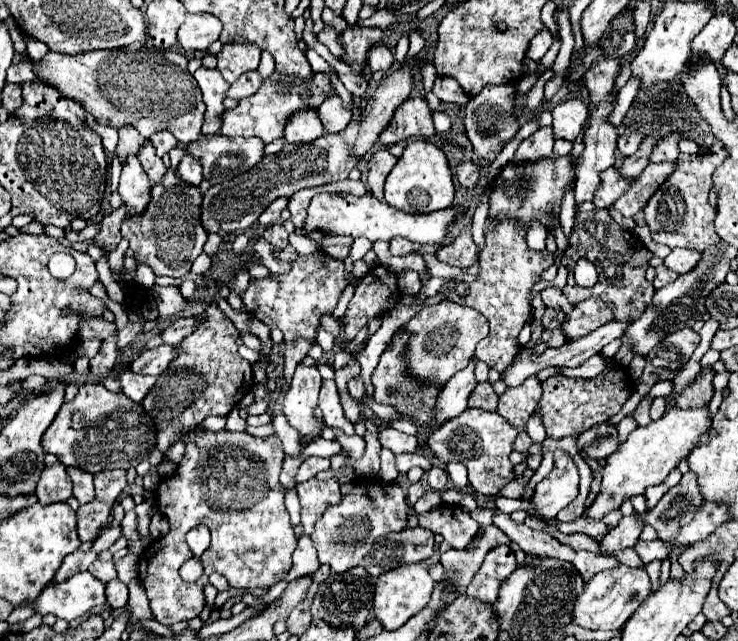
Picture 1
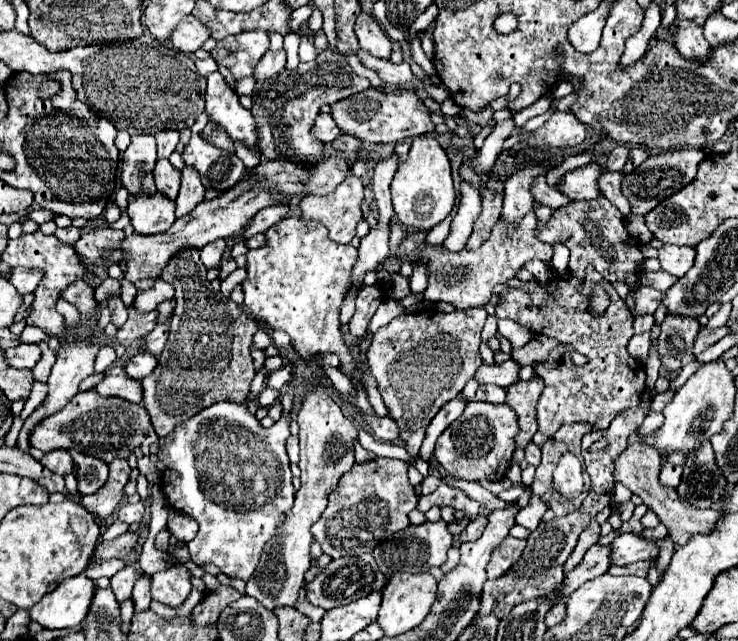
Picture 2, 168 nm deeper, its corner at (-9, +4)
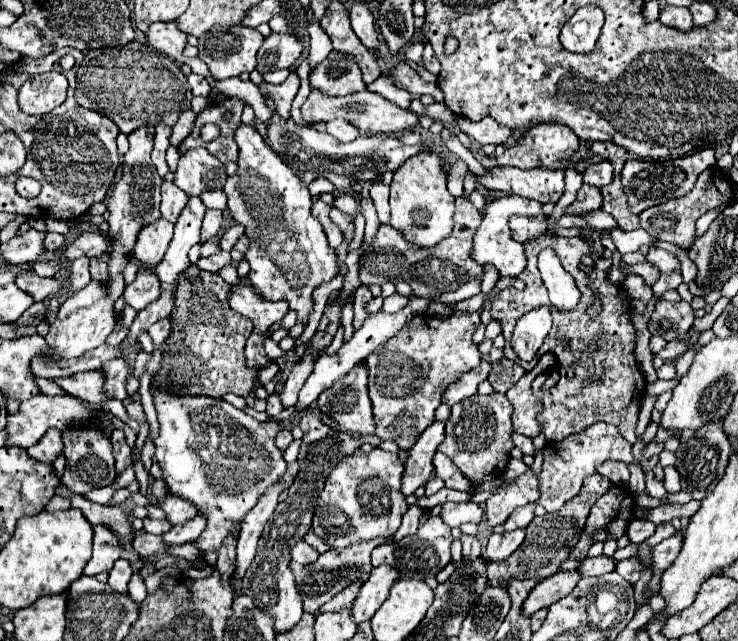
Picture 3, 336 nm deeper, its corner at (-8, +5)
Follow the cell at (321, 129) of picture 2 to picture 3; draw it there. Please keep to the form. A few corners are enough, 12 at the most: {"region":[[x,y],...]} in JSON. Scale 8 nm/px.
{"region":[[345,120],[327,122],[327,132],[339,142],[359,136],[357,128]]}

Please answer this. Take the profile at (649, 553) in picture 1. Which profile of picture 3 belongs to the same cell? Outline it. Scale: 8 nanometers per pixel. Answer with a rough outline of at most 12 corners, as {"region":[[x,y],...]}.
{"region":[[599,554],[585,558],[579,566],[581,576],[601,576],[613,572],[613,556]]}

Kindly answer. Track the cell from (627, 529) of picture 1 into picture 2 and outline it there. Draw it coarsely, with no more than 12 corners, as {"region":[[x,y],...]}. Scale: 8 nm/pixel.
{"region":[[592,545],[564,575],[560,599],[608,571],[610,545]]}

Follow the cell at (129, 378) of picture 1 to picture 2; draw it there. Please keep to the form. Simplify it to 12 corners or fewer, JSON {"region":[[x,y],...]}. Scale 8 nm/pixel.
{"region":[[112,365],[104,379],[92,387],[102,397],[142,401],[140,381]]}

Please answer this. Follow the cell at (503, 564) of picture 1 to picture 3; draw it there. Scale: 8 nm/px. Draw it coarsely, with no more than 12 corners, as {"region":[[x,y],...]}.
{"region":[[525,530],[491,534],[485,554],[504,560],[521,546]]}

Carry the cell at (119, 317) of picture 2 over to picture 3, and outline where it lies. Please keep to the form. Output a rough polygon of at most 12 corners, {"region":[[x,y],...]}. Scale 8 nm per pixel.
{"region":[[91,260],[91,276],[107,286],[105,260]]}

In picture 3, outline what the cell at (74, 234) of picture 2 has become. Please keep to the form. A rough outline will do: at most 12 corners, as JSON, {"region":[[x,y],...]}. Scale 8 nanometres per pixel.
{"region":[[47,234],[45,248],[55,252],[65,246],[63,234]]}

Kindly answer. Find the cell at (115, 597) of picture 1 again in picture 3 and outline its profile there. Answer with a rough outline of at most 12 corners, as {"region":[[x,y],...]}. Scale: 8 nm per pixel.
{"region":[[119,558],[109,572],[109,586],[127,594],[131,564]]}

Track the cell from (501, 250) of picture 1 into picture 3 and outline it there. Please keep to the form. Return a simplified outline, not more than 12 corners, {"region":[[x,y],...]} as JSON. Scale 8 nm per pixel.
{"region":[[455,198],[451,236],[431,248],[383,224],[361,258],[365,286],[405,280],[431,298],[483,276],[477,208]]}

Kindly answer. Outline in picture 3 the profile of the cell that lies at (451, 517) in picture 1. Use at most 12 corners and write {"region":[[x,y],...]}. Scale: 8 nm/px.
{"region":[[445,502],[439,516],[451,528],[483,516],[479,504]]}

